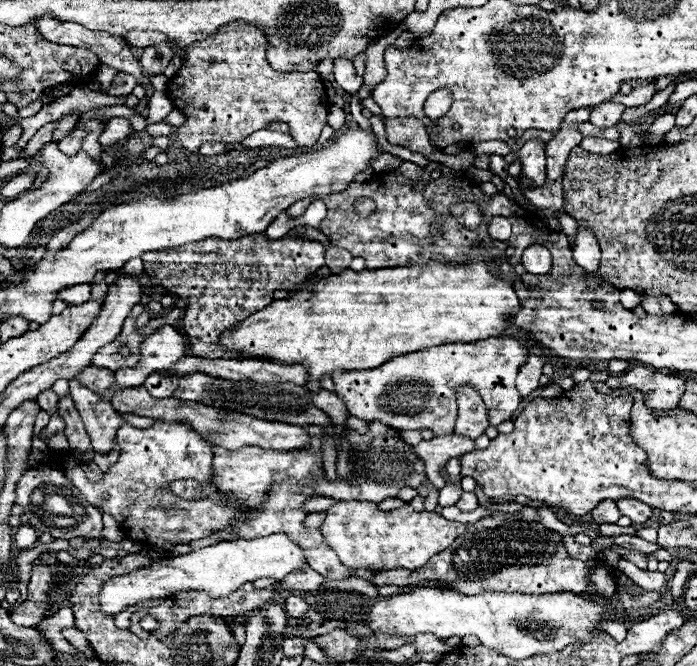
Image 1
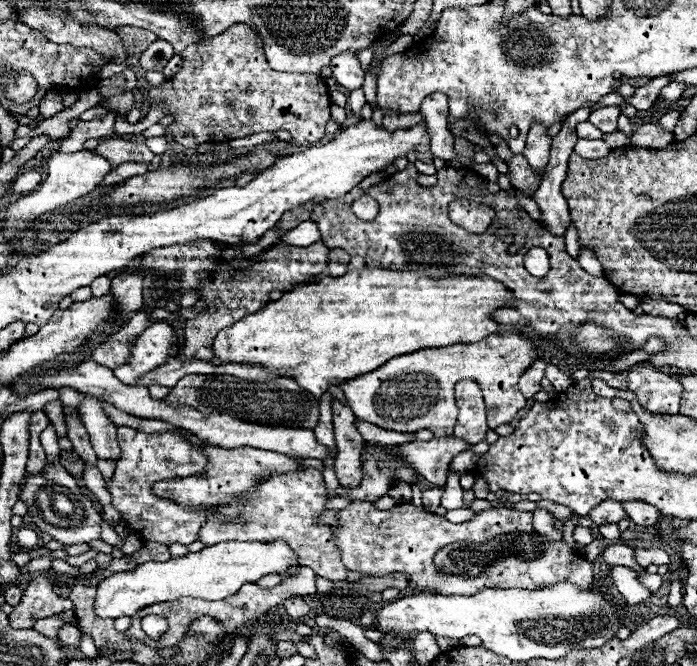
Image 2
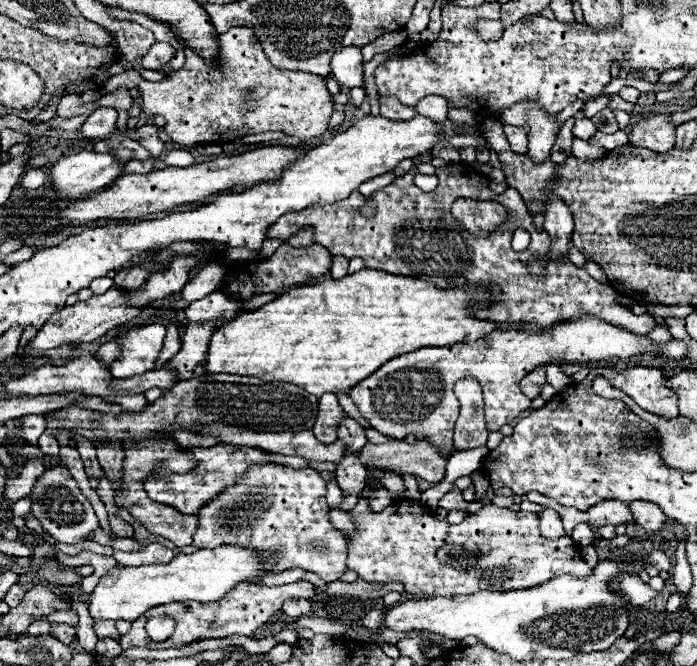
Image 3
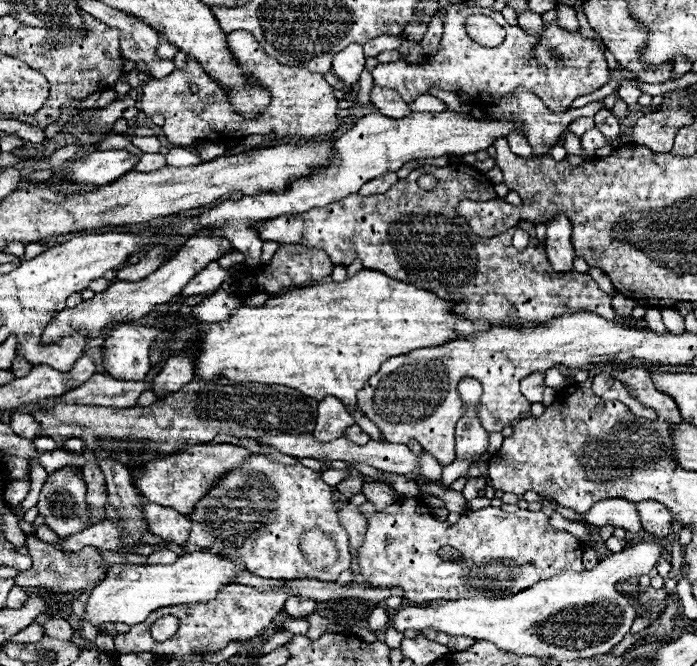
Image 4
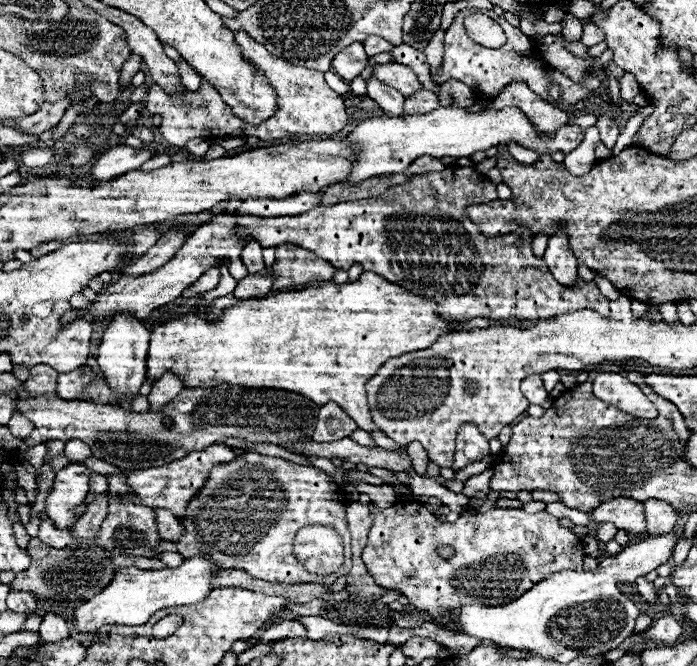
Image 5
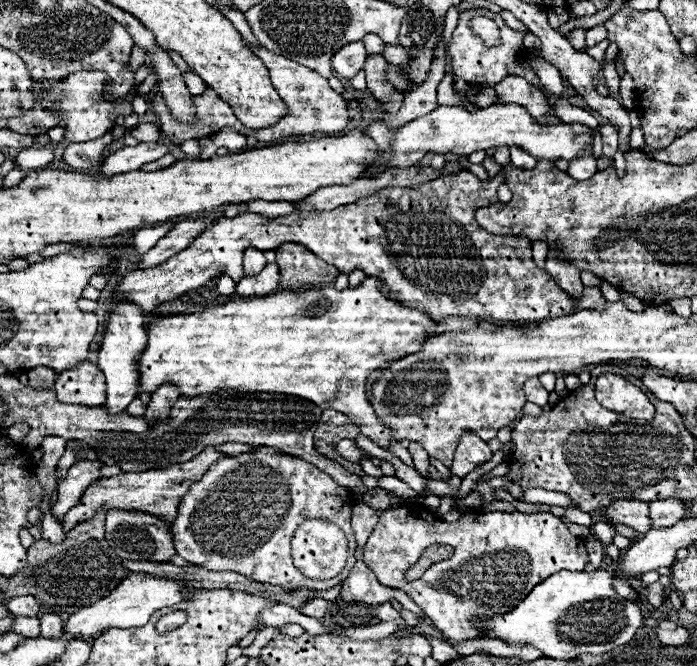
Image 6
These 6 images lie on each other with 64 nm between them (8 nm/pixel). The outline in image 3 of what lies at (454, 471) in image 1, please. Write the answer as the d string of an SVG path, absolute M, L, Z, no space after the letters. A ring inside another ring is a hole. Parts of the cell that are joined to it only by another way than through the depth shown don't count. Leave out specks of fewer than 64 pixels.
M452 488L444 498L438 502L440 508L446 508L446 510L466 510L466 512L476 512L482 508L482 504L478 502L466 502L462 500L462 492Z

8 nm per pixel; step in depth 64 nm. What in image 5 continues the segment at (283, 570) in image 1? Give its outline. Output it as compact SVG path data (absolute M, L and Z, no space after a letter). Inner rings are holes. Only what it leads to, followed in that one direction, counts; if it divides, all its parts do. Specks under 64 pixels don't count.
M194 558L194 560L184 560L182 566L178 568L166 568L166 570L140 570L140 568L120 568L116 572L116 578L104 592L96 594L96 598L84 602L80 608L74 612L74 632L82 634L94 634L100 628L108 624L118 624L118 626L140 626L146 624L148 618L162 610L162 608L172 608L172 606L184 606L184 604L194 604L196 600L202 600L208 596L208 590L212 590L212 576L216 568L212 566L210 560L206 558Z

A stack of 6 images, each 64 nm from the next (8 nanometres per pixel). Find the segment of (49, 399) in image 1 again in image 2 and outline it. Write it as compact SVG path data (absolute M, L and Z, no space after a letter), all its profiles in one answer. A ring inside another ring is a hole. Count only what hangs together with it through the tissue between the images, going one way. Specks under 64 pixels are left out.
M60 400L48 402L44 408L44 412L47 414L51 423L54 425L58 438L66 437L67 429L64 422L62 402Z

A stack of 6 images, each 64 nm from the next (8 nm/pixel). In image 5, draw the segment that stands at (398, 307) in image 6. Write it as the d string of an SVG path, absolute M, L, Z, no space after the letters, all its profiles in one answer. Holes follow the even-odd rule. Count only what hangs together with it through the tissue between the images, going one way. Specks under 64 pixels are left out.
M364 272L360 276L360 280L356 282L348 282L348 284L334 284L334 282L326 283L320 287L310 287L303 290L280 290L272 296L266 296L266 298L260 298L260 300L240 300L236 302L234 306L226 308L222 312L222 316L218 320L210 320L206 314L184 314L176 320L170 320L166 324L160 324L152 330L152 338L150 338L150 350L148 350L148 358L146 358L146 380L150 384L154 384L156 380L160 380L166 372L172 372L176 374L182 382L184 382L184 388L216 388L218 384L232 384L232 386L242 386L242 388L280 388L280 390L288 390L288 392L298 392L302 396L308 396L312 402L316 402L318 406L324 406L328 402L336 402L356 424L360 430L364 432L376 432L380 430L374 422L372 422L372 416L370 416L370 408L368 408L368 402L366 402L366 390L364 390L364 384L378 372L378 368L390 360L390 358L398 358L402 354L408 354L408 352L416 352L416 350L424 350L428 348L430 344L436 342L438 336L442 334L448 334L452 330L448 330L448 320L436 316L436 302L430 300L430 298L424 298L424 296L412 296L408 290L396 286L396 284L388 284L388 280L384 280L382 276L376 276L372 272Z

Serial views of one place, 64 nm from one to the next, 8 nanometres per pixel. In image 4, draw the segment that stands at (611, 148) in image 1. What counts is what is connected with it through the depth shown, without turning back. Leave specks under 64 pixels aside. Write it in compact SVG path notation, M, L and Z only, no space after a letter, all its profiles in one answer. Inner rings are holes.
M568 132L564 136L564 140L558 140L558 144L562 144L568 154L580 154L580 138L576 134L572 134L572 132Z

